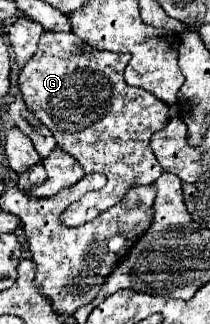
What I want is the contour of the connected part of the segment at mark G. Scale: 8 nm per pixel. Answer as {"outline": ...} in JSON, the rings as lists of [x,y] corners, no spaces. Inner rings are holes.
{"outline":[[[44,31],[34,57],[20,71],[18,83],[26,107],[52,131],[52,135],[58,141],[58,147],[70,153],[86,173],[98,171],[104,173],[108,179],[106,187],[102,187],[100,191],[86,193],[80,201],[72,203],[62,213],[61,221],[66,227],[78,227],[82,223],[88,223],[90,219],[96,219],[102,211],[118,203],[118,199],[124,197],[124,191],[128,191],[130,185],[154,183],[162,175],[162,167],[156,163],[156,157],[150,149],[150,137],[170,121],[168,105],[154,95],[126,95],[122,71],[116,71],[116,67],[122,65],[126,65],[126,57],[120,57],[120,53],[98,51],[82,39],[78,39],[74,33]]]}

